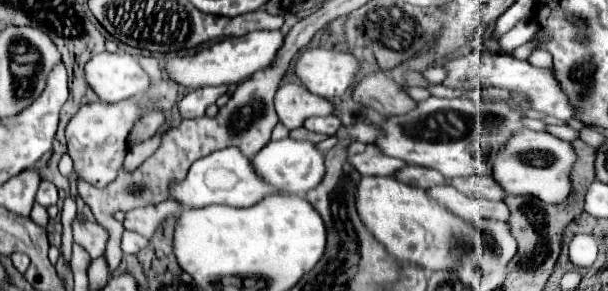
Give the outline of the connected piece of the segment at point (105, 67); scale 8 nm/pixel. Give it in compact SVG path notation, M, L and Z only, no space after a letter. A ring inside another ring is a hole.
M103 51L103 53L93 55L85 63L85 79L91 85L91 89L97 93L97 97L101 101L107 101L107 103L117 103L117 101L123 101L123 99L129 99L135 95L141 97L151 85L149 75L141 69L137 59L129 53L107 53L107 51Z

